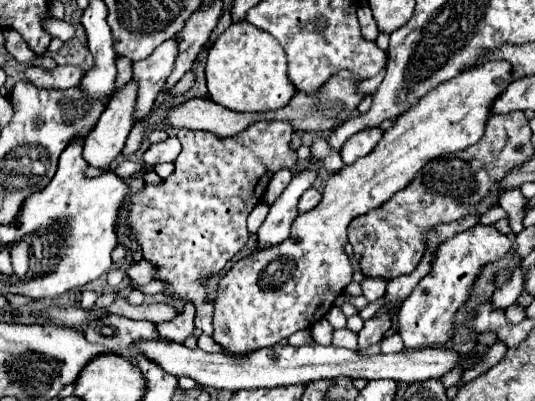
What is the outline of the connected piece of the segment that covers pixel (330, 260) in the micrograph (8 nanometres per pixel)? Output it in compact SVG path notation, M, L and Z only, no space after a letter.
M484 62L480 66L464 70L460 76L456 76L456 80L450 80L448 84L440 84L440 88L428 92L428 96L424 96L424 100L420 100L416 108L410 108L408 112L404 112L404 116L398 116L394 120L394 126L386 130L382 140L368 156L356 160L350 166L344 166L328 178L320 204L310 212L298 214L292 224L290 236L282 244L266 250L256 250L228 270L228 274L218 284L218 296L214 300L214 342L220 344L226 354L246 356L254 350L276 346L280 340L290 338L294 332L310 328L314 322L324 318L324 314L334 306L334 300L352 282L352 266L344 252L344 244L348 242L348 224L356 216L366 214L372 208L380 208L380 204L388 202L396 192L406 188L414 180L416 172L430 160L446 152L458 152L476 144L476 140L480 140L484 134L484 122L490 116L492 100L496 100L496 96L504 92L510 82L512 76L508 62Z

